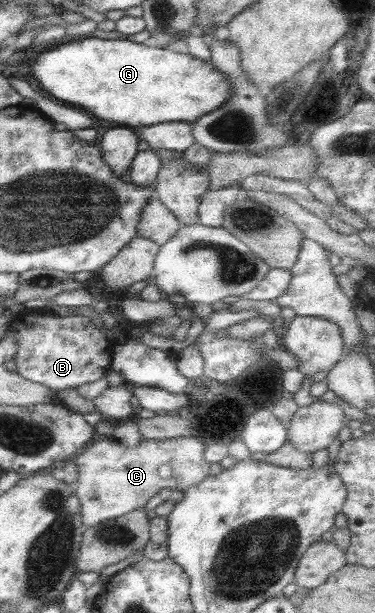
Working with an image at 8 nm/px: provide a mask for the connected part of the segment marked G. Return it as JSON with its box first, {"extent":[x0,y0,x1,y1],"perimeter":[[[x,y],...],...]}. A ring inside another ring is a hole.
{"extent":[30,35,231,129],"perimeter":[[[91,35],[70,39],[62,45],[47,49],[33,56],[30,71],[38,81],[42,91],[57,101],[72,107],[84,109],[98,119],[112,121],[129,129],[148,127],[157,123],[186,121],[191,123],[220,106],[230,97],[231,83],[220,70],[209,62],[179,52],[162,49],[146,42],[136,43],[129,40],[95,38]]]}

